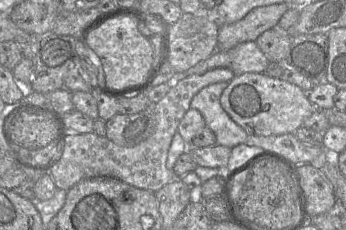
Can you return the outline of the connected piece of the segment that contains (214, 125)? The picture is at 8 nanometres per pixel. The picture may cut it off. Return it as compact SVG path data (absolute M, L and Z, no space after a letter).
M219 82L201 89L192 99L191 108L198 110L206 126L215 134L218 145L230 149L245 144L249 134L223 109L220 98L229 82Z

